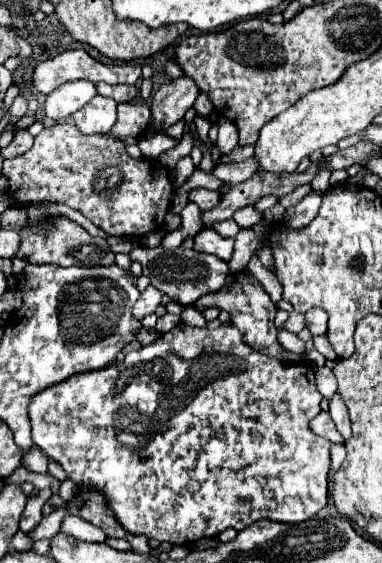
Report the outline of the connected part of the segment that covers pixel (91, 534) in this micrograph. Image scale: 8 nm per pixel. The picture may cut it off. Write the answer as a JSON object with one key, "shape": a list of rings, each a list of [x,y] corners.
{"shape":[[[67,515],[61,524],[61,532],[77,540],[83,540],[83,542],[105,542],[107,540],[107,536],[97,526],[91,526],[87,520],[81,520],[77,516]]]}

